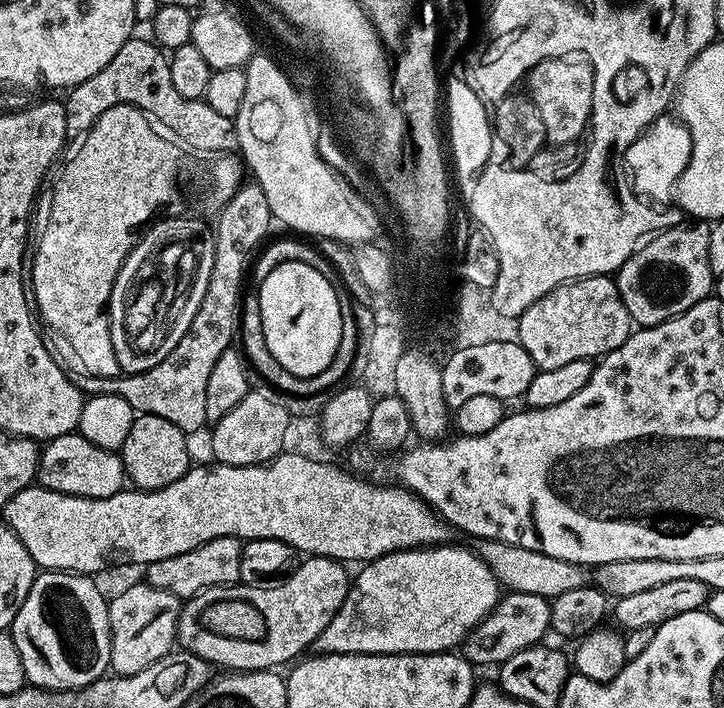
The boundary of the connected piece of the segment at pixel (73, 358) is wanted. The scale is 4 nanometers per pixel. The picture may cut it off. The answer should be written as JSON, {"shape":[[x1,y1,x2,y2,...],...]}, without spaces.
{"shape":[[254,182,245,183,230,199,223,201,221,208,224,209,221,210,216,224,214,222,214,270,210,270,210,282,206,282,202,306,198,306,198,314,194,314,190,330,182,334,182,342,178,342,178,346,174,346,174,350,170,350,170,354,166,354,166,358,158,362,158,366,150,366,150,370,145,372,102,378,90,374,86,366,82,366,82,358,78,358,70,342,62,338,47,341,52,357,56,359,66,378,70,378,70,382,74,382,80,392,88,396,114,394,118,398,126,398,133,413,166,418,166,422,174,422,174,426,181,428,185,434,193,434,192,432,209,423,206,418,206,385,218,358,222,358,224,351,233,347,237,339,242,297,246,291,244,276,246,280,254,253,265,243,264,235,267,234,268,227,273,227,274,224,270,202,266,202,266,194,262,194,262,190]]}

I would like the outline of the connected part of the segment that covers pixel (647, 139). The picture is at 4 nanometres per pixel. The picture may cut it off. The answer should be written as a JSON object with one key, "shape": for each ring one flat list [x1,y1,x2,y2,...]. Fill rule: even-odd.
{"shape":[[672,114,660,116,630,145,623,149,622,160,628,167,628,176,632,179,632,192,640,200,660,204,669,202,676,195,676,184,686,170,692,153,690,130,683,120]]}

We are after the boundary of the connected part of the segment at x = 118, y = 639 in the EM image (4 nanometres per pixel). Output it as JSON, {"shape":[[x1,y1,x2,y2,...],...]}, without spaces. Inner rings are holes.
{"shape":[[141,582,124,588,116,597,108,600,108,617,112,627,110,638,110,668,115,675,129,676,146,670,150,662,158,662,173,651,177,643,176,624,180,621,181,597,166,590,158,590,152,584]]}

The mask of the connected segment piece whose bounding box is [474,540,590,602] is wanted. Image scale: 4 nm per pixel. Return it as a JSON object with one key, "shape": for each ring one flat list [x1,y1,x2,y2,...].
{"shape":[[476,540,474,550,488,563,496,580,508,592,538,594,551,602,558,594,585,587,590,580,590,572,585,565,566,562,562,558,550,558,550,554,538,550,526,550,522,546,497,540]]}

